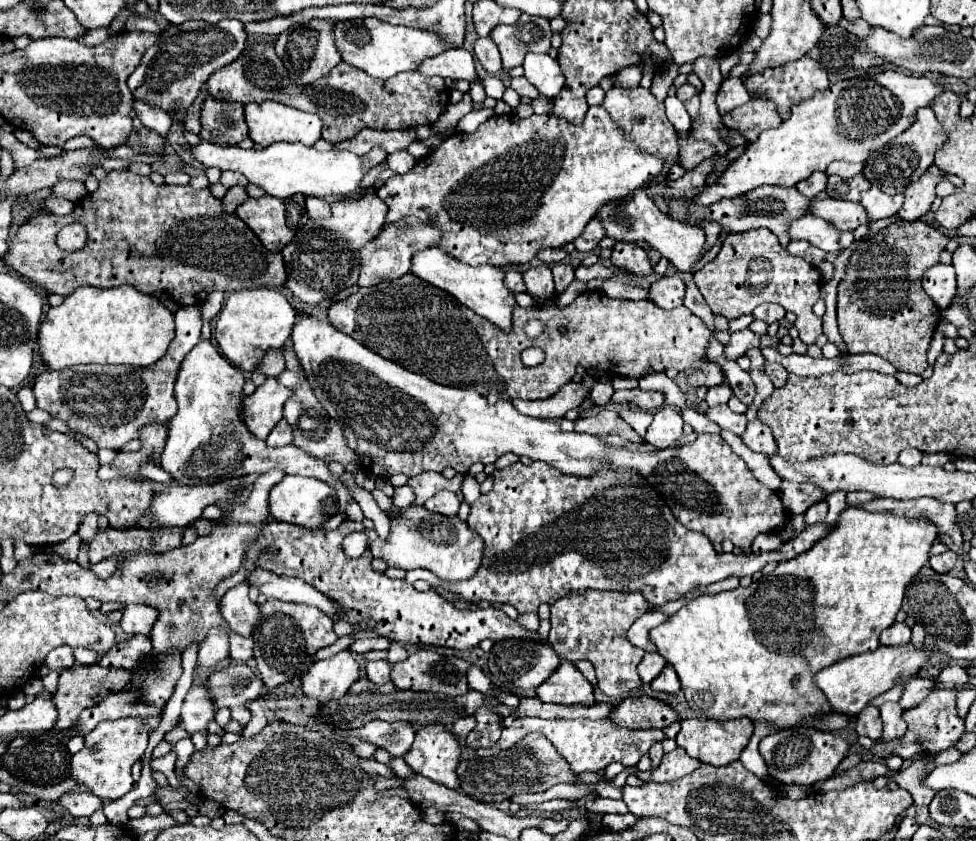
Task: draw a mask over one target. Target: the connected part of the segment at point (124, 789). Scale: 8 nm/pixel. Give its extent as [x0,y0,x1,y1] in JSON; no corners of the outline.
[71,717,149,801]

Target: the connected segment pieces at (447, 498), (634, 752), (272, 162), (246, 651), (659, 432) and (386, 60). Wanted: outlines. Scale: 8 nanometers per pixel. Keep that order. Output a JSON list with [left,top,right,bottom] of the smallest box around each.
[[425,491,461,517],[477,717,665,773],[193,141,375,199],[229,633,253,661],[645,405,683,449],[335,17,449,79]]

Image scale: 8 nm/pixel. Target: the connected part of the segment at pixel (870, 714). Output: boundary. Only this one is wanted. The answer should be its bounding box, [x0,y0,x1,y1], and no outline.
[857,705,881,739]

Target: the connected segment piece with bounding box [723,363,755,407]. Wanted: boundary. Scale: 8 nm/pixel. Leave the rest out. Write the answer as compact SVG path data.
M723 363L725 367L725 375L731 383L731 389L733 393L745 403L745 405L753 405L753 399L755 399L755 385L749 377L749 373L745 373L737 363Z

